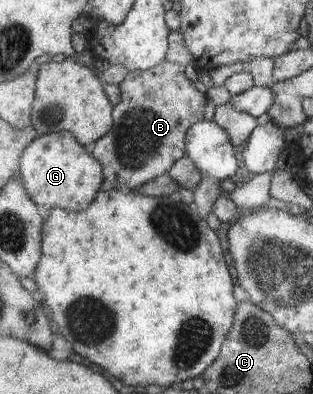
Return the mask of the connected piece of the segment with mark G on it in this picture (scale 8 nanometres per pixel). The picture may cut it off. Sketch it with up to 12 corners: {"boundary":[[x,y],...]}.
{"boundary":[[69,131],[42,134],[20,173],[45,213],[89,209],[101,163]]}

